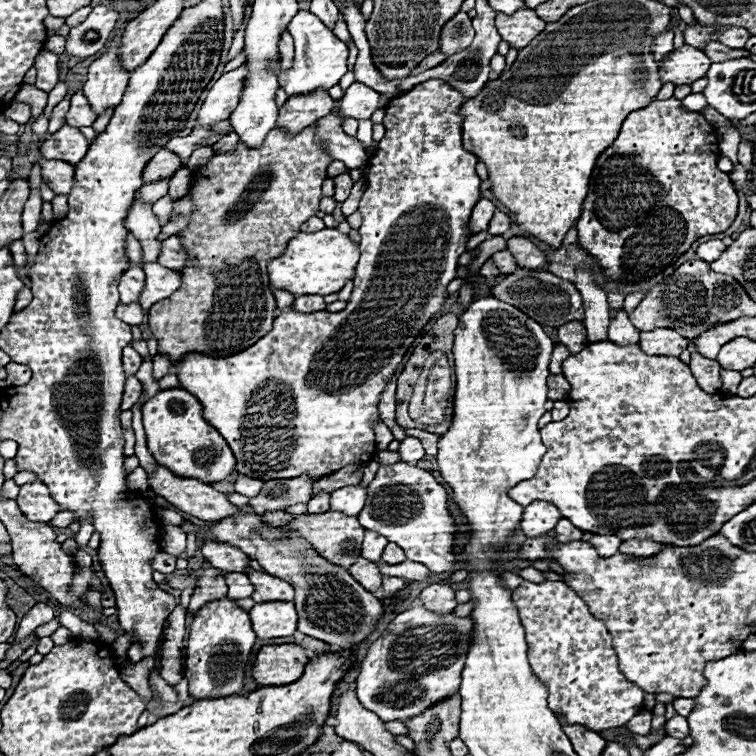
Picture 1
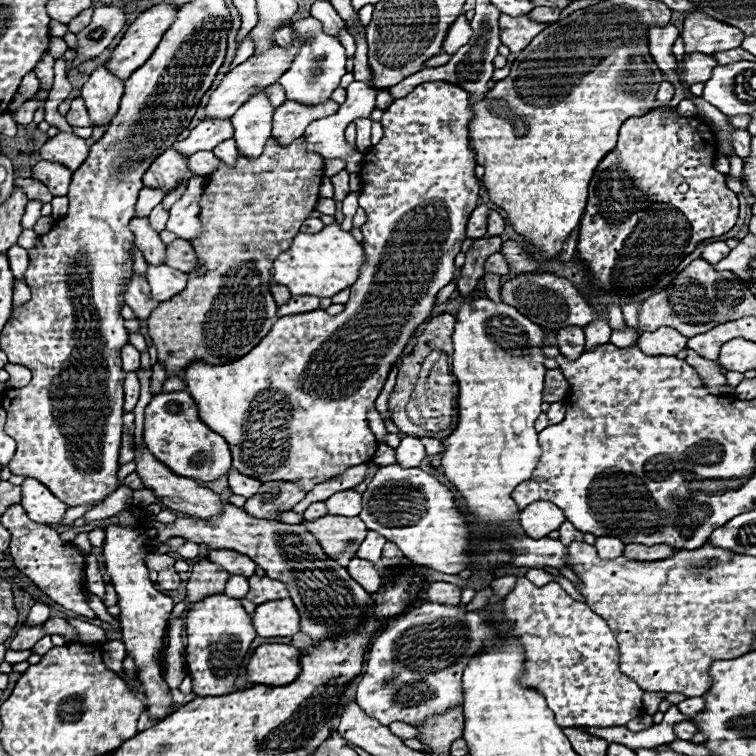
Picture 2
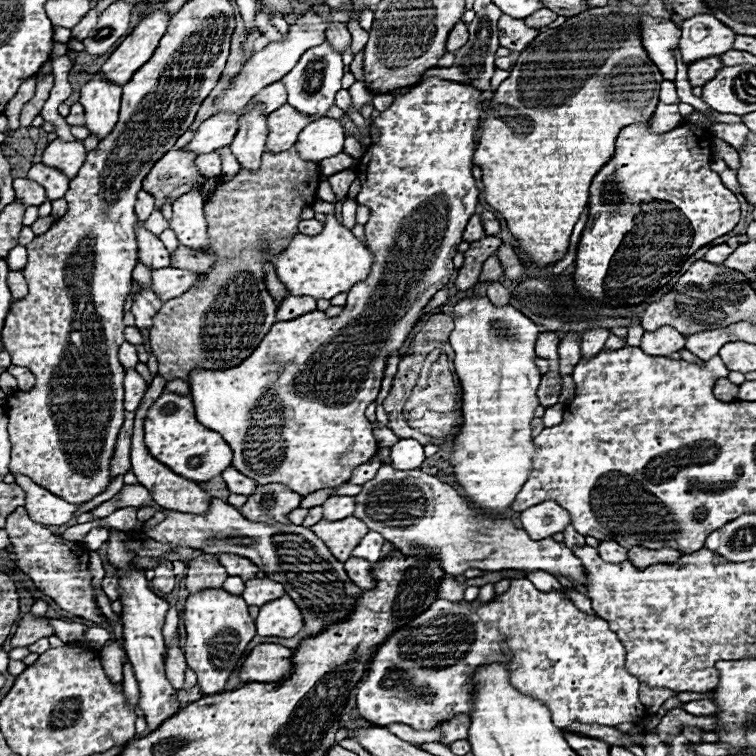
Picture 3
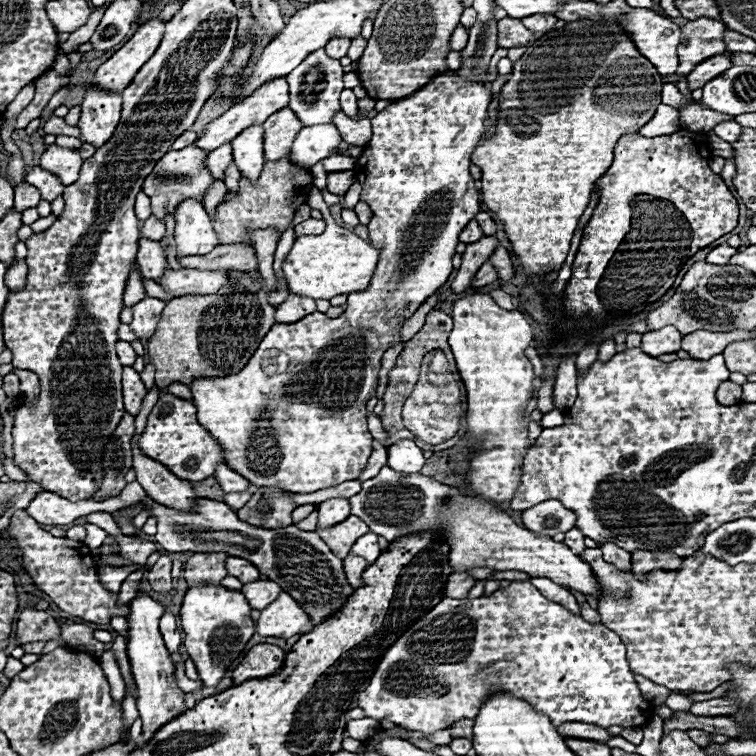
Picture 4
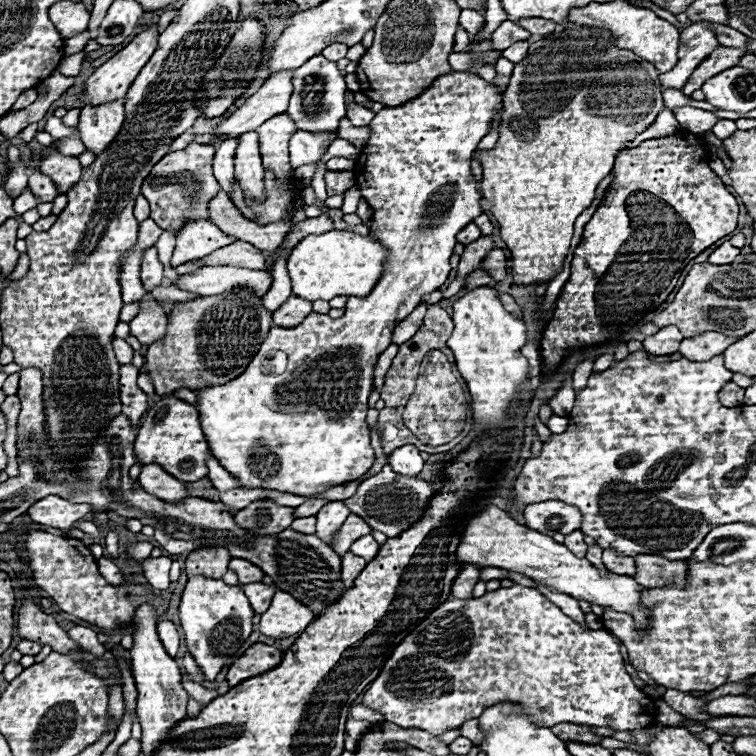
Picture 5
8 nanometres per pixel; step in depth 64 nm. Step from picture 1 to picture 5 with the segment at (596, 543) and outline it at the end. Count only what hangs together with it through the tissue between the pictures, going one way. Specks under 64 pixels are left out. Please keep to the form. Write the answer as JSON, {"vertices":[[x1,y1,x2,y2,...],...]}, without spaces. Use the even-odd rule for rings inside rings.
{"vertices":[[604,550,604,556,602,556,606,568,614,574,624,574,624,576,634,576,636,574,636,564,634,564,634,558,620,558,616,556,616,552,610,552,610,550]]}

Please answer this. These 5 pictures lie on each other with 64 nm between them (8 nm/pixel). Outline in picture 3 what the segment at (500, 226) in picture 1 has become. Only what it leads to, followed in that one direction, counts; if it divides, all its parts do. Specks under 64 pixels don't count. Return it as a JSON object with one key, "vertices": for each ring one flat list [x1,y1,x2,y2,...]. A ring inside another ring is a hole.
{"vertices":[[484,210,480,218,482,218,482,224,484,224,486,236,496,236,496,234,500,232,500,222,498,222,498,218,494,216,494,212,488,212,488,210]]}

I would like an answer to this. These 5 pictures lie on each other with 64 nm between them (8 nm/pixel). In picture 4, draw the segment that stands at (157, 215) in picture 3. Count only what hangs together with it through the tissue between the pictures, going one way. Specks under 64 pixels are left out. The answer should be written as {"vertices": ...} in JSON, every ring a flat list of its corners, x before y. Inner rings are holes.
{"vertices":[[148,218,142,222,142,228,140,228,140,234,142,238,148,238,152,242,158,242,166,232,166,226,162,222,158,222,156,218]]}

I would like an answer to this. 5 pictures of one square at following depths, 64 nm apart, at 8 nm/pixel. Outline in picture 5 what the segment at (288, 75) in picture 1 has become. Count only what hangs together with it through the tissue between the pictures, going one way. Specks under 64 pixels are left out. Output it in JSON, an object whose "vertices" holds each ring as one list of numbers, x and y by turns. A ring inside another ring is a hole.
{"vertices":[[318,54,310,58,306,64,302,64,300,68,296,68,296,78,292,84,294,84,294,92,290,96,288,116,294,120,296,128,306,132,330,132,332,134,330,140,336,140,340,120,346,116,346,108,344,108,346,84,336,64,322,60,322,54]]}

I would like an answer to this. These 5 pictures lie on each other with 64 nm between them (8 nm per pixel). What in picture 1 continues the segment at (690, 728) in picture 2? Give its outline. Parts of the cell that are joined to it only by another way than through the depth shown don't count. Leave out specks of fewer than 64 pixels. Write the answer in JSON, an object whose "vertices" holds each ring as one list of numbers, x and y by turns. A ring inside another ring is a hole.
{"vertices":[[674,716,672,720,666,722,666,730,670,736,684,740,684,738,688,738,688,720,682,716]]}

